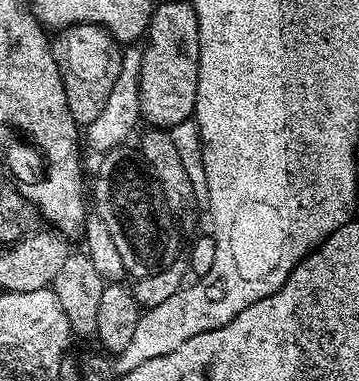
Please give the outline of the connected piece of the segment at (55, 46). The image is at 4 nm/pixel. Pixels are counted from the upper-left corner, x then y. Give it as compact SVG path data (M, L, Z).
M74 23L70 27L61 28L55 35L58 36L53 36L52 50L60 69L68 113L72 113L75 123L79 125L96 121L104 105L108 105L112 85L116 85L123 48L118 40L110 36L109 31L97 27L95 23Z

